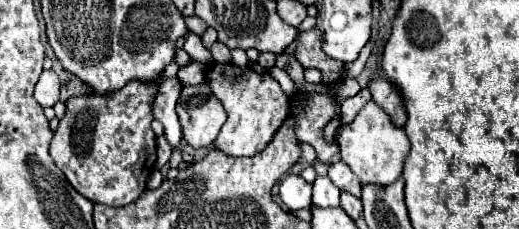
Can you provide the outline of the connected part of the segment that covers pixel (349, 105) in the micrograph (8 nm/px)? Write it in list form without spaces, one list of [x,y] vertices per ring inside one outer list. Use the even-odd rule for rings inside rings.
[[[362,88],[356,96],[344,100],[342,106],[340,106],[340,114],[342,114],[342,116],[340,116],[340,124],[350,122],[350,118],[354,118],[354,114],[358,114],[358,110],[360,110],[366,102],[370,102],[370,90],[366,90],[366,88]]]

